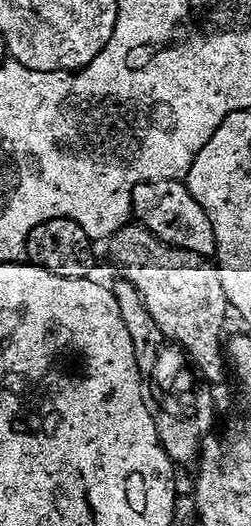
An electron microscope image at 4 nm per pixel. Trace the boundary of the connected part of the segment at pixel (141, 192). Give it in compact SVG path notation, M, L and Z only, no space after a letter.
M145 179L137 183L130 194L130 210L133 218L167 248L191 251L203 257L215 254L218 242L212 221L208 221L208 213L204 213L200 201L192 197L182 179Z

